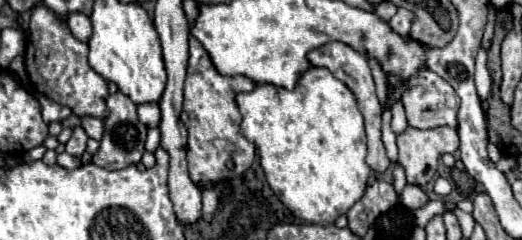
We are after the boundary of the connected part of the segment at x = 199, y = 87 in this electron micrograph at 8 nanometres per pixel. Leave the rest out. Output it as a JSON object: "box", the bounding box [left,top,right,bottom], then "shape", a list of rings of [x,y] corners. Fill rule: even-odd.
{"box":[184,34,256,184],"shape":[[[192,34],[188,40],[190,40],[190,60],[188,60],[188,74],[186,74],[186,84],[184,84],[184,112],[188,112],[190,116],[186,124],[190,178],[194,184],[200,184],[200,182],[206,184],[206,182],[218,182],[224,178],[240,176],[252,166],[254,156],[256,156],[254,154],[256,146],[240,134],[240,110],[236,104],[236,94],[254,90],[256,83],[244,76],[222,76],[212,64],[210,54],[204,50],[204,46]]]}

